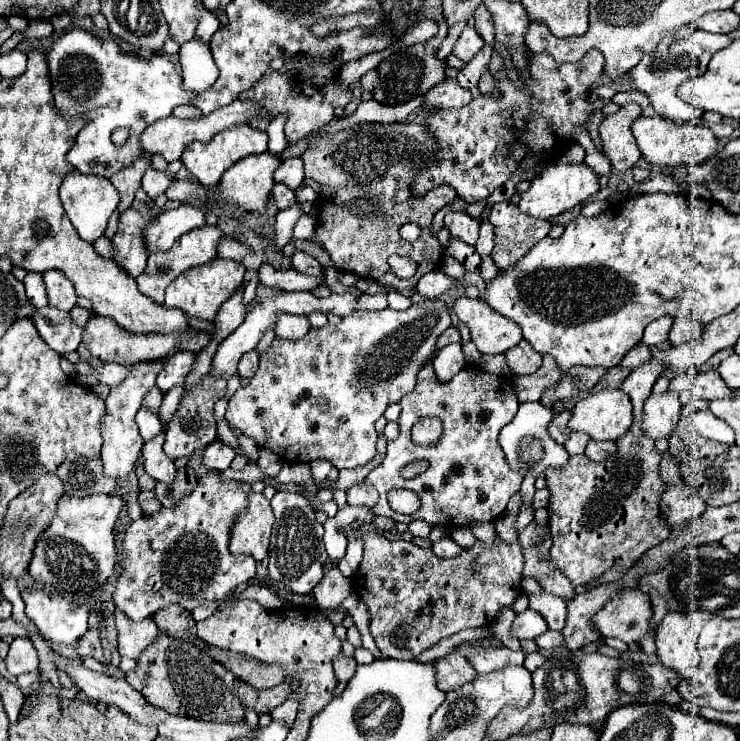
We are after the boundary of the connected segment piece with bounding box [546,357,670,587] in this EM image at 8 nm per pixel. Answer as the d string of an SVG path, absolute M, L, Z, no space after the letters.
M646 361L634 369L620 385L634 405L634 423L630 431L618 437L618 453L602 463L590 461L586 455L572 455L564 469L546 469L546 487L550 491L548 523L552 533L550 561L560 569L572 585L584 585L600 577L612 567L630 569L642 555L670 537L668 523L660 517L658 501L664 489L658 473L660 453L654 441L642 433L642 405L652 385L664 371L662 361Z

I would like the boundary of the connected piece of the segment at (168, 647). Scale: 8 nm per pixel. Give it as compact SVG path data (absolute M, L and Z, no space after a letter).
M158 633L154 645L142 651L136 669L126 673L126 681L138 689L150 705L172 715L220 723L244 719L244 707L234 693L238 677L210 655L204 655L196 645L190 645L190 641L178 641L176 637L166 637L166 633Z

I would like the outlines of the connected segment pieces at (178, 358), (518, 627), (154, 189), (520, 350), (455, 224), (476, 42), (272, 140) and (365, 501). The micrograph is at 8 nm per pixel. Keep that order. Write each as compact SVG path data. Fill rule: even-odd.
M174 353L166 363L164 369L158 373L156 377L156 387L160 391L170 391L174 385L178 385L180 381L184 381L184 377L188 375L192 363L194 363L196 355L194 353Z
M532 609L518 613L514 619L514 625L512 625L512 635L518 639L536 639L538 635L542 635L546 631L548 631L546 619Z
M176 161L176 163L170 163L168 169L164 172L148 169L144 173L141 186L146 192L146 195L148 195L150 199L154 199L156 195L164 193L164 191L168 189L168 185L172 183L172 179L174 179L174 175L176 175L176 171L178 171L180 167L182 167L182 163Z
M520 341L506 351L506 361L516 375L532 375L542 365L542 355L536 353L528 341Z
M448 213L444 217L444 227L450 231L452 239L464 241L466 245L476 245L480 221L472 219L468 213Z
M466 27L466 29L462 31L462 35L458 37L452 53L454 53L458 59L462 59L462 61L470 61L482 47L484 47L484 41L482 41L482 37L476 33L476 29L474 29L474 27Z
M282 114L271 121L267 129L268 134L268 150L271 153L279 154L287 146L287 141L284 133L284 125L286 115Z
M362 481L362 483L358 483L358 485L354 485L354 487L348 489L348 503L350 505L372 507L376 501L378 501L376 489L370 483L366 483L366 481Z

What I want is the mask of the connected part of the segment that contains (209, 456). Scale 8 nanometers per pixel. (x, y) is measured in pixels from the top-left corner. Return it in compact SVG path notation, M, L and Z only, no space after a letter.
M214 441L212 445L206 447L202 463L210 471L226 471L234 457L236 457L236 453L228 445L224 445L220 441Z

